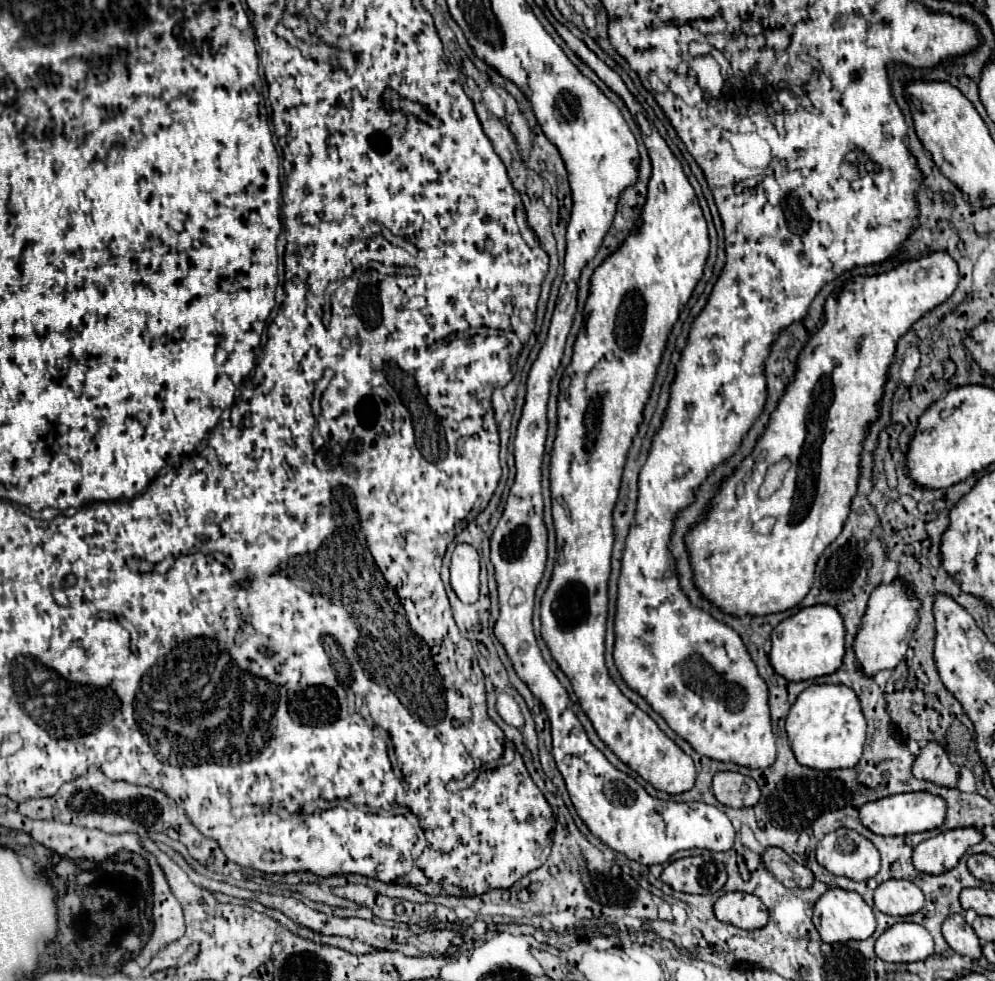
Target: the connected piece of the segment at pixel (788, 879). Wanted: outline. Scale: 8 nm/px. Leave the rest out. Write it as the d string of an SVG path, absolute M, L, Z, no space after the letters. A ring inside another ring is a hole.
M767 848L761 856L765 868L785 886L785 888L809 888L813 874L803 864L797 864L781 848Z

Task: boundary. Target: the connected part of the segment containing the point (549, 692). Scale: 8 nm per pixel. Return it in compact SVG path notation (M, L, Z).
M559 290L547 340L537 360L533 362L527 378L527 398L514 440L517 476L511 486L505 512L491 536L491 562L495 566L495 580L499 588L501 606L501 614L495 624L495 636L503 644L517 676L529 686L533 696L541 700L551 722L553 734L551 754L555 758L559 772L565 778L571 802L579 818L585 822L585 826L603 844L645 866L661 864L669 860L669 856L675 854L677 850L689 848L705 848L713 852L731 850L735 842L735 830L731 820L721 810L705 802L665 802L649 796L641 784L637 784L625 772L617 770L601 754L601 750L597 750L589 742L579 718L571 710L567 690L551 672L549 664L543 660L533 634L531 616L535 606L535 590L543 578L547 564L547 528L543 522L541 496L541 462L547 438L547 400L551 378L555 376L565 352L565 340L573 326L575 310L577 294L567 294L567 290Z

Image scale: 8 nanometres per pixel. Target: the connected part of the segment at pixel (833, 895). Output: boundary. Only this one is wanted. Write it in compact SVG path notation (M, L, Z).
M829 888L813 906L813 924L823 942L865 940L875 932L875 914L873 908L857 892L843 888Z

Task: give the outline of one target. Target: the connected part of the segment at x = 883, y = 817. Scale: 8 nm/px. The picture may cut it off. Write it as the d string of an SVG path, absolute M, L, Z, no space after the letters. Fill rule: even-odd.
M907 792L907 794L895 794L895 796L887 796L887 798L863 804L859 810L859 818L875 834L905 836L913 832L939 828L945 822L945 812L947 812L947 802L941 796L935 796L929 792Z

